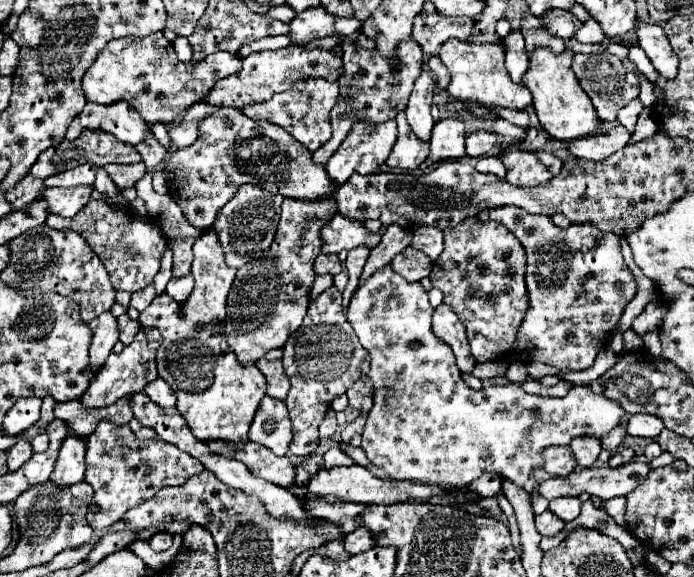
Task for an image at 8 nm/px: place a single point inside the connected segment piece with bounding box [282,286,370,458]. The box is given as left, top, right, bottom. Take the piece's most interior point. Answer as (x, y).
(322, 361)

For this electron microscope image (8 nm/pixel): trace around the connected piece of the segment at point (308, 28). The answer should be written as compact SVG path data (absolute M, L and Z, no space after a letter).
M322 6L318 8L308 8L300 12L294 22L290 22L290 40L300 44L300 42L310 42L310 40L320 40L326 36L340 36L334 30L334 20L336 16L326 12Z

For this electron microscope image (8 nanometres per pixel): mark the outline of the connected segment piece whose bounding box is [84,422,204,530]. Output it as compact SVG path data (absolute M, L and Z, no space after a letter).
M100 422L94 438L88 438L86 466L84 480L94 488L86 518L94 530L108 530L126 510L150 500L164 486L180 486L204 470L196 458L176 446L162 440L138 440L130 426L110 426L110 422Z

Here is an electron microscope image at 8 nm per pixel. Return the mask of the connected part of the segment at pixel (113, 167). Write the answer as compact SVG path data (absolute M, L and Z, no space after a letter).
M142 162L138 164L108 164L106 172L110 174L110 178L116 182L116 186L120 190L134 186L144 174L146 174L146 166L142 166Z

